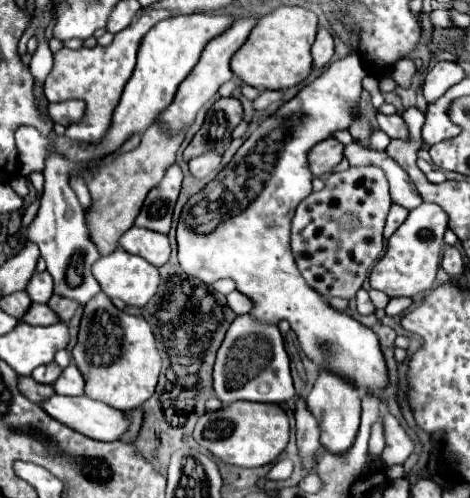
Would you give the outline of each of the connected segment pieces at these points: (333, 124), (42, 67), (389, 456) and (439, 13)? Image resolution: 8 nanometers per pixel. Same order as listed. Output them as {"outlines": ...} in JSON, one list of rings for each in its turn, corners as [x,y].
{"outlines":[[[[347,54],[345,58],[331,62],[329,68],[309,82],[293,100],[285,102],[273,116],[263,120],[259,128],[245,140],[237,150],[233,160],[195,196],[187,200],[177,222],[177,248],[179,266],[187,276],[199,278],[201,282],[213,284],[221,278],[231,278],[237,290],[253,300],[251,314],[269,324],[287,320],[295,330],[303,352],[321,368],[335,374],[351,378],[361,390],[379,392],[387,386],[387,368],[383,352],[379,348],[377,334],[353,320],[347,314],[333,310],[327,300],[307,286],[299,274],[291,248],[289,248],[289,228],[297,204],[307,198],[311,190],[313,174],[307,166],[307,152],[321,140],[331,138],[333,132],[345,130],[351,122],[351,108],[361,100],[361,80],[367,76],[367,62],[359,54]]],[[[39,30],[39,32],[35,34],[35,36],[39,38],[39,46],[37,46],[37,50],[35,50],[35,54],[33,54],[33,60],[31,60],[31,64],[29,64],[29,68],[31,68],[33,76],[35,76],[35,92],[37,92],[37,96],[39,96],[41,100],[43,100],[43,82],[45,82],[47,74],[49,74],[51,68],[53,68],[53,54],[51,54],[51,50],[49,50],[43,34],[45,34],[43,30]]],[[[391,414],[383,416],[383,430],[385,430],[385,450],[381,458],[385,460],[387,466],[403,464],[413,452],[411,438],[405,434],[401,424]]],[[[433,10],[431,12],[431,24],[437,28],[449,28],[451,20],[449,20],[449,12],[447,10]]]]}

